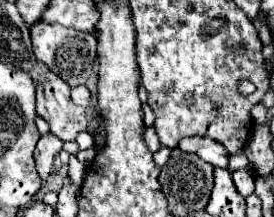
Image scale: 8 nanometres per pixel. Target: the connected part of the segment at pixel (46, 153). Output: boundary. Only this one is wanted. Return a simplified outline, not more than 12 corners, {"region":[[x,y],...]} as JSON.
{"region":[[43,135],[35,147],[35,163],[47,181],[63,141]]}

